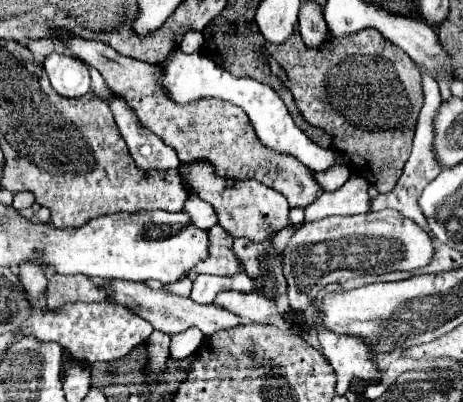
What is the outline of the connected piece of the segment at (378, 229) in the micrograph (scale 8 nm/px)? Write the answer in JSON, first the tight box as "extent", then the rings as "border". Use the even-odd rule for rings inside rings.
{"extent":[284,210,432,312],"border":[[[396,210],[366,212],[358,216],[326,216],[300,226],[284,248],[284,274],[288,280],[290,308],[304,312],[316,294],[330,282],[344,282],[362,274],[384,274],[392,270],[414,270],[432,258],[428,234]]]}

